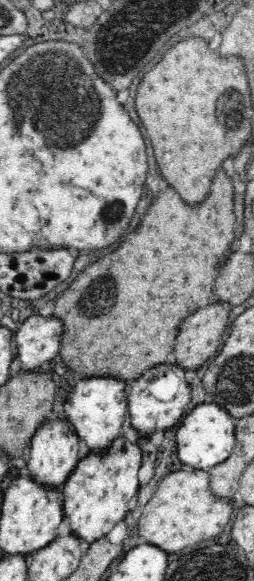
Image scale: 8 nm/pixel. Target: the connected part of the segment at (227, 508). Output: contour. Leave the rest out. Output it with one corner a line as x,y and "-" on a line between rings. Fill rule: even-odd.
195,469
191,473
181,470
164,477
153,497
143,507
137,524
140,537
145,537
147,544
156,545
169,553
219,535
229,523
233,502
221,500
211,492
209,477
210,473
201,469

